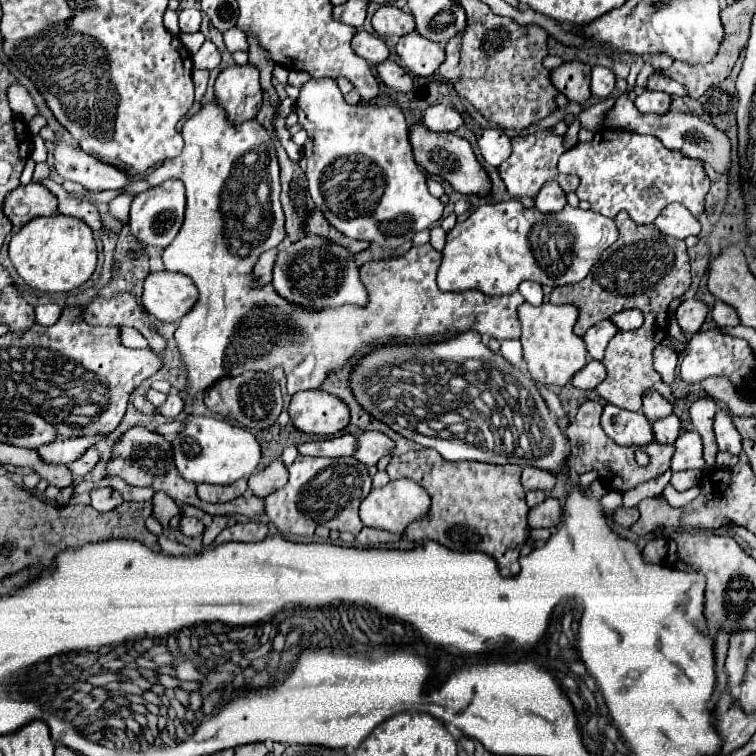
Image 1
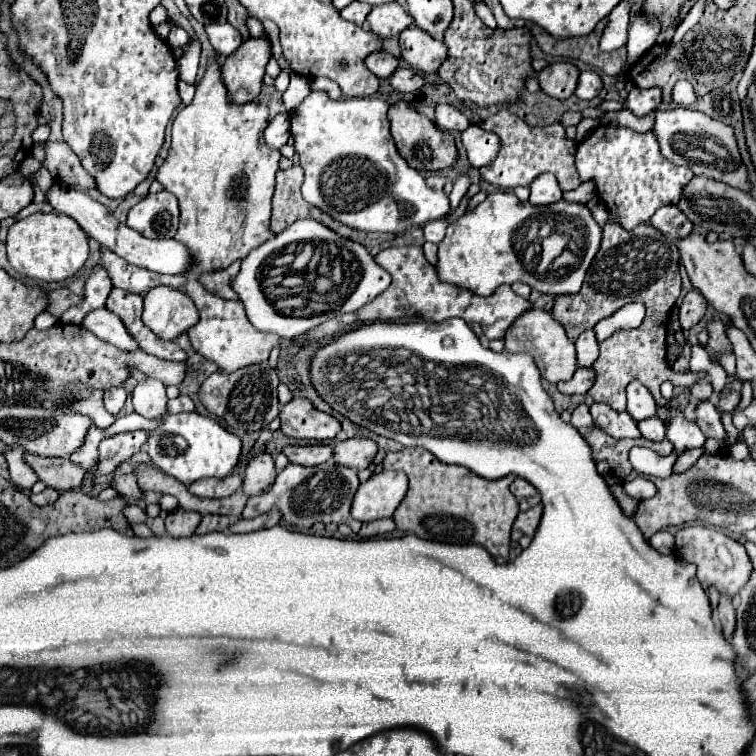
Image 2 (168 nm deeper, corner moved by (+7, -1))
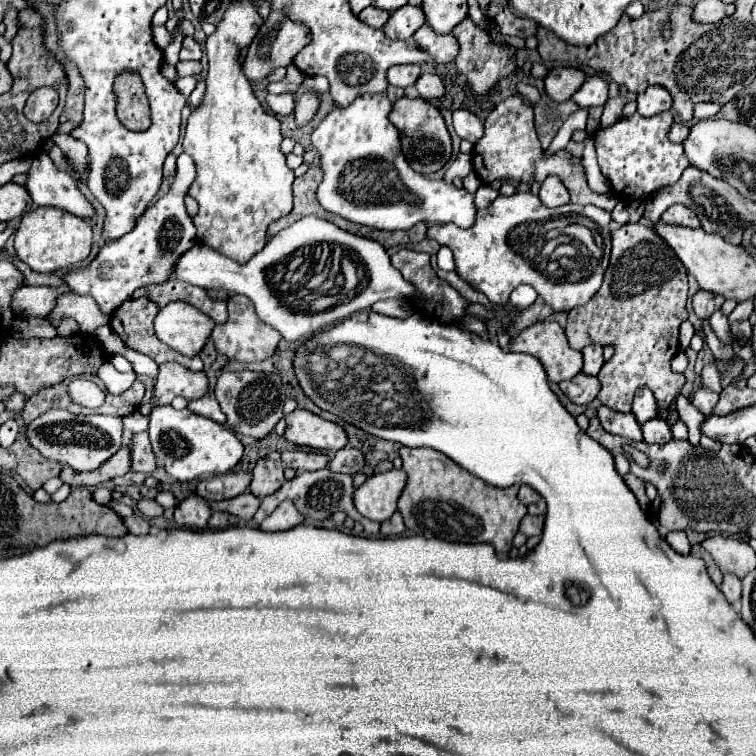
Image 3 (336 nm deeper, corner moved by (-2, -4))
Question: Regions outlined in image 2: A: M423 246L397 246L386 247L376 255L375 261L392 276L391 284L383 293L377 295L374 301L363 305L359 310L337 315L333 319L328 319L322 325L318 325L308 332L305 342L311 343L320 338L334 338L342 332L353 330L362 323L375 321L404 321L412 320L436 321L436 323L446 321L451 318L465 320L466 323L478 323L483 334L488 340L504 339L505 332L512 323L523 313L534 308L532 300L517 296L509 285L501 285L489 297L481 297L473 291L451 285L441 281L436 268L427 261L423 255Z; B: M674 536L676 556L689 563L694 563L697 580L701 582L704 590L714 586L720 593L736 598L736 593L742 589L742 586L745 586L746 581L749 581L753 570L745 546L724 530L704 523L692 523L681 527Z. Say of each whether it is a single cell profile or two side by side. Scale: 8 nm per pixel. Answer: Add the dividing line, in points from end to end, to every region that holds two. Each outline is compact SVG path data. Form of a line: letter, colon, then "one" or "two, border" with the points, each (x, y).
A: one
B: one

